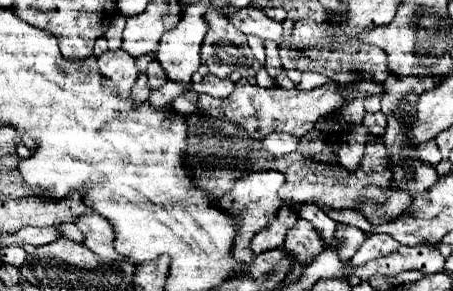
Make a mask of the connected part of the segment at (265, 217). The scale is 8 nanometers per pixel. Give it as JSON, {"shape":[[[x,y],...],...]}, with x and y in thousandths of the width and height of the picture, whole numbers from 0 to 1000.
{"shape":[[[572,584],[572,591],[550,591],[541,605],[532,605],[514,653],[506,667],[497,667],[483,701],[488,715],[497,715],[501,729],[514,729],[514,735],[528,735],[536,749],[536,777],[532,777],[532,797],[523,804],[523,825],[519,825],[519,852],[514,852],[514,873],[528,900],[558,900],[558,866],[545,859],[550,852],[550,832],[554,818],[576,797],[585,777],[594,777],[607,742],[611,742],[611,722],[620,708],[620,680],[611,674],[616,646],[629,632],[629,598],[625,591],[611,591],[611,584]]]}

